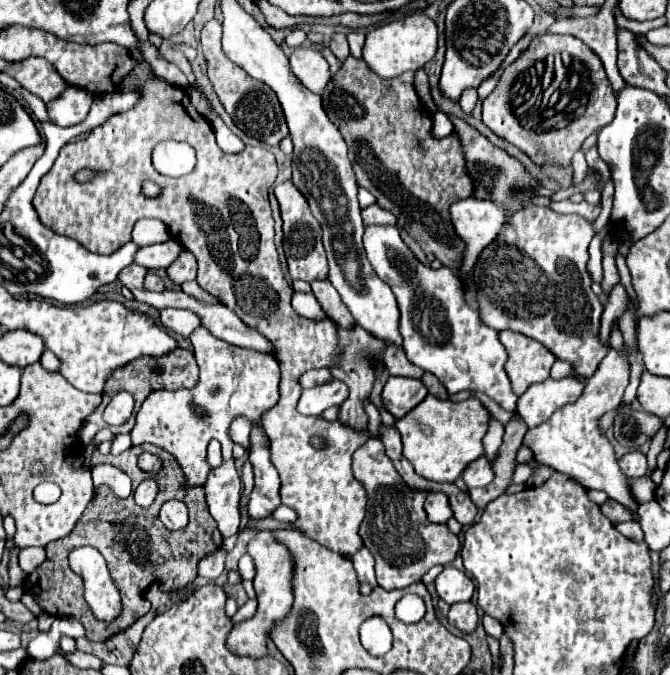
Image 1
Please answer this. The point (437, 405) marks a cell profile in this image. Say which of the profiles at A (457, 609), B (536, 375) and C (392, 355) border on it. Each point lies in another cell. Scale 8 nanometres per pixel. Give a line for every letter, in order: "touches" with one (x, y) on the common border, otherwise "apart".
A: apart
B: apart
C: apart

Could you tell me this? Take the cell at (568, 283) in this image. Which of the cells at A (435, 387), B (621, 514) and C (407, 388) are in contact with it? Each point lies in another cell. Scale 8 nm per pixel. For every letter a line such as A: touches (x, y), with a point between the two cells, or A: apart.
A: apart
B: apart
C: apart

